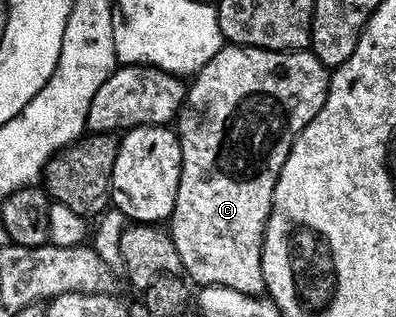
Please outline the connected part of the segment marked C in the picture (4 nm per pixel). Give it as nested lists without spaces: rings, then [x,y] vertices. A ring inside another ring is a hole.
[[[223,45],[221,50],[204,64],[189,83],[186,99],[182,101],[182,109],[176,119],[176,133],[182,167],[180,168],[180,184],[176,188],[176,204],[168,219],[168,229],[176,244],[176,252],[180,252],[182,269],[191,283],[203,286],[223,286],[236,288],[236,292],[261,295],[265,291],[264,272],[262,271],[262,241],[266,231],[266,221],[272,208],[272,196],[276,188],[276,180],[280,176],[280,168],[284,168],[284,160],[288,160],[288,152],[296,140],[296,136],[320,112],[330,87],[331,71],[309,49],[304,50],[261,50],[255,46]]]

